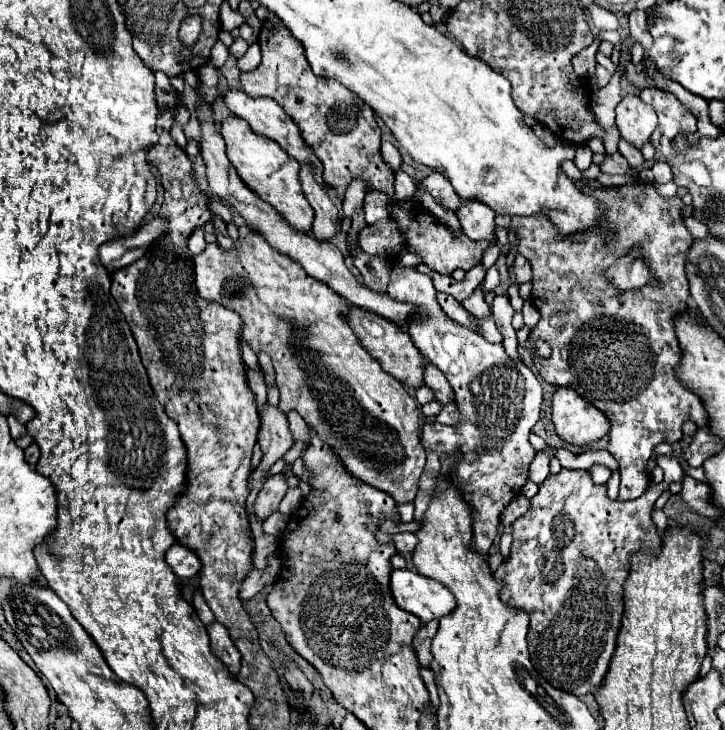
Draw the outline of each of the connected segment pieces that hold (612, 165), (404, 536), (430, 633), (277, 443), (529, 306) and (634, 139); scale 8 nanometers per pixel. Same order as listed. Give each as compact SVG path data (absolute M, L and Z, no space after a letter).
M618 152L616 154L612 154L610 158L606 158L602 164L600 164L600 170L604 172L604 174L626 174L628 170L630 170L630 166L628 166L628 162L624 160L624 156L620 156Z
M402 532L402 534L390 536L390 542L396 546L398 552L412 552L414 546L418 544L418 538L412 532Z
M438 620L434 622L428 622L428 624L422 624L422 628L416 632L414 636L414 650L418 654L418 660L424 668L430 666L430 660L432 660L432 654L430 654L430 644L432 644L432 638L438 630Z
M266 406L260 414L260 432L258 432L258 444L264 452L262 462L252 474L252 482L264 480L272 468L272 464L286 454L286 450L294 444L294 438L288 430L288 420L286 414L280 408Z
M526 300L526 302L524 302L522 314L524 314L524 322L526 322L528 328L534 328L534 326L538 324L538 320L540 320L540 314L538 314L536 306L532 304L532 300Z
M626 94L616 106L616 126L626 142L632 142L634 148L642 148L650 142L656 128L656 112L636 94Z

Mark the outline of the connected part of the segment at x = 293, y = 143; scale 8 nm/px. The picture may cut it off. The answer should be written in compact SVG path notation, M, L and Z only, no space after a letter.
M226 90L226 94L224 94L222 98L224 98L224 104L228 106L228 110L230 110L232 114L244 118L254 132L264 134L264 136L276 140L276 142L278 142L290 156L294 156L298 162L312 162L312 164L316 166L316 180L318 180L318 184L324 184L324 182L322 182L322 164L320 164L320 160L318 160L318 158L314 156L314 152L304 144L304 140L302 140L302 136L300 136L300 130L298 130L298 126L294 124L294 120L292 120L288 114L284 114L284 110L282 110L272 98L250 98L244 90Z

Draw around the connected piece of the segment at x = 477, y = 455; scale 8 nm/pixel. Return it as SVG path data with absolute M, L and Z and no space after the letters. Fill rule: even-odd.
M392 266L388 294L394 300L404 300L416 306L416 316L408 320L408 334L426 360L438 366L450 380L456 394L456 404L460 408L458 426L444 426L440 422L426 422L422 426L426 468L420 476L420 488L414 498L414 520L422 520L428 508L434 480L440 474L440 454L462 452L456 470L452 470L452 482L462 490L462 496L472 510L472 546L480 554L488 556L488 548L498 534L500 514L506 504L520 494L520 488L528 478L528 466L536 456L536 450L528 442L528 434L540 418L540 382L528 366L510 360L502 344L492 344L470 328L454 322L440 308L436 300L436 288L426 274L420 274L414 268ZM452 354L456 354L456 358L450 358Z

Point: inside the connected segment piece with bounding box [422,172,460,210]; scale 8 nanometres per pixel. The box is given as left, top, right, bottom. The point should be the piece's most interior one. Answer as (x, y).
(437, 185)

